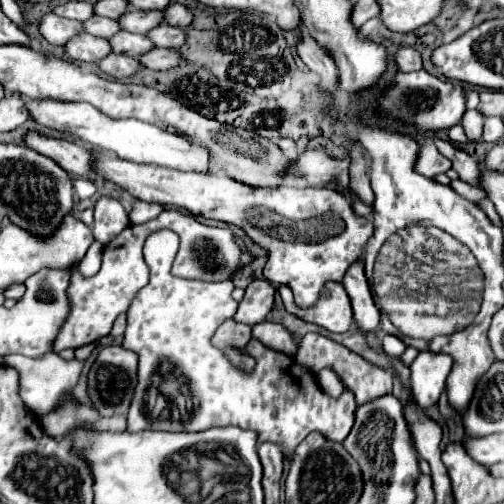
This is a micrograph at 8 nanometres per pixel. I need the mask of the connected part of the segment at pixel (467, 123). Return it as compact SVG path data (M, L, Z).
M467 110L467 112L463 114L461 124L463 124L463 128L465 128L467 138L471 138L471 140L481 140L481 124L483 124L483 116L477 114L477 110Z

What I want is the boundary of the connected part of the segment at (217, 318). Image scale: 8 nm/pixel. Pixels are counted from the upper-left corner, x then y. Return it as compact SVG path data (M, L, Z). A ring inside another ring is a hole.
M159 230L159 232L151 234L143 247L145 262L151 268L151 280L133 298L133 302L127 310L127 330L123 334L123 348L135 352L139 358L139 368L137 368L137 382L139 384L135 386L135 394L131 400L127 430L139 432L141 426L149 426L147 430L203 432L209 428L239 426L241 430L257 432L259 444L263 444L263 442L279 444L281 452L289 460L293 458L293 452L299 446L299 442L305 440L305 436L311 432L319 432L325 438L331 438L333 442L343 442L353 426L353 414L357 408L353 394L345 392L339 398L327 396L319 388L317 378L313 376L313 372L307 366L297 364L297 360L293 356L287 356L287 354L277 352L273 348L267 348L265 344L257 342L255 338L251 338L245 348L245 352L256 361L255 370L251 374L237 370L221 350L217 350L215 346L209 344L209 338L213 336L217 326L221 322L225 322L227 318L231 318L237 310L237 302L231 296L235 284L233 284L233 280L223 280L223 282L175 280L175 276L169 270L171 270L178 248L179 237L173 230ZM191 390L193 390L193 394L197 394L197 398L201 398L201 410L197 410L199 402L193 398ZM165 420L173 420L173 422L177 422L177 426L169 426L169 422L165 422Z

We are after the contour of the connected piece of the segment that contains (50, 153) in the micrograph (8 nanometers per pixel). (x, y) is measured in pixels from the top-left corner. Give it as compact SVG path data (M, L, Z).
M29 132L25 136L25 144L37 150L39 154L53 158L67 174L73 176L87 176L93 172L93 154L89 148L69 142L69 140L59 140L59 138L47 138L37 132Z

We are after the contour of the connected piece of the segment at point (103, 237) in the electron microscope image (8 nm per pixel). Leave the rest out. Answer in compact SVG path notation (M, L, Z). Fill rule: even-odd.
M99 198L95 204L93 234L101 244L109 244L129 226L129 216L115 198Z

